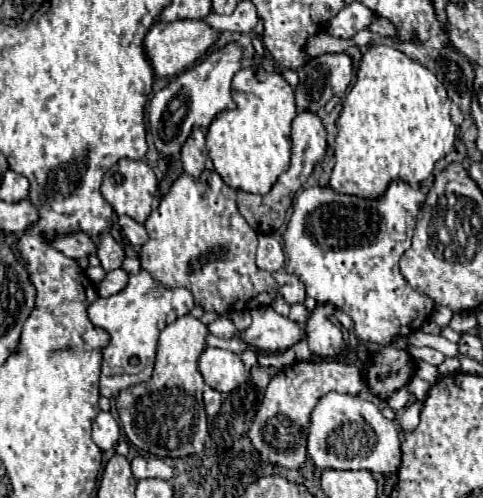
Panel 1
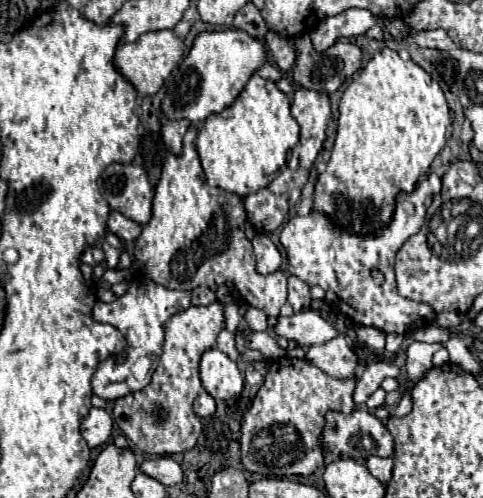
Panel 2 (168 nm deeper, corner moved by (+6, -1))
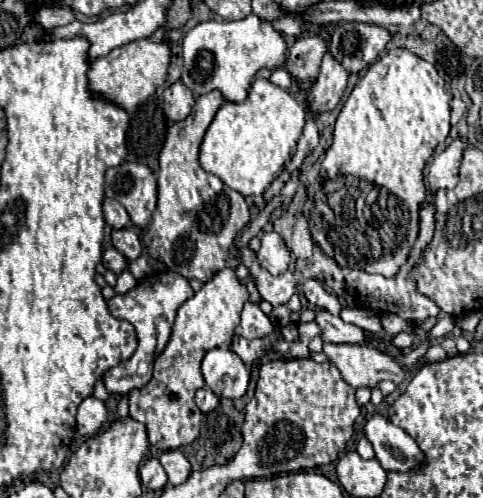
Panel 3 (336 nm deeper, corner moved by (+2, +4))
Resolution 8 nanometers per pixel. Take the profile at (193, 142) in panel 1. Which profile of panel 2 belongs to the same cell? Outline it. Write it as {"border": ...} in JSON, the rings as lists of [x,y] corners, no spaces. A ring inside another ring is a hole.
{"border":[[[177,120],[177,122],[167,122],[161,130],[163,134],[163,142],[167,146],[167,150],[175,156],[181,154],[181,148],[183,148],[183,136],[185,132],[191,128],[191,122],[189,120]]]}

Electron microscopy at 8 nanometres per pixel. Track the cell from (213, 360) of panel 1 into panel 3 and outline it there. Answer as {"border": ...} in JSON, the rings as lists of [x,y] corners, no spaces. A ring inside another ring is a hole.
{"border":[[[227,347],[211,349],[201,363],[205,385],[217,393],[217,397],[239,399],[245,395],[249,385],[249,373],[243,361]]]}

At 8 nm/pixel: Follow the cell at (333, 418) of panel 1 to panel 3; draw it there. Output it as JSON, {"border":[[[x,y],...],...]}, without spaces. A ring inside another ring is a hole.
{"border":[[[373,415],[367,421],[365,437],[371,441],[375,457],[385,471],[409,473],[425,463],[425,453],[419,445],[403,429],[381,415]]]}

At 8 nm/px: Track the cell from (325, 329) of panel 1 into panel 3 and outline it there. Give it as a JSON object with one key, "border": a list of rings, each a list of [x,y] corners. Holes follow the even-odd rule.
{"border":[[[325,343],[323,353],[337,365],[343,379],[357,387],[377,387],[379,381],[389,379],[399,385],[405,379],[399,363],[369,345],[335,345]]]}

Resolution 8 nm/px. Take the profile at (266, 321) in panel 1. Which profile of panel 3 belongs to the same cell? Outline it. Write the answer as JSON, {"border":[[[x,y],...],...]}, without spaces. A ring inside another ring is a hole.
{"border":[[[317,311],[317,319],[315,319],[323,333],[323,341],[329,343],[349,343],[349,345],[365,345],[367,343],[367,333],[357,327],[357,325],[349,325],[345,321],[341,321],[341,317],[333,317],[331,313],[325,311]]]}

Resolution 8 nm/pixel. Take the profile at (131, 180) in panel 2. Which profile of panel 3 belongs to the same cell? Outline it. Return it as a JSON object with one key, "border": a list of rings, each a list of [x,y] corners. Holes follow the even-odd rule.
{"border":[[[121,163],[105,173],[105,195],[117,199],[129,213],[133,225],[145,229],[157,205],[157,181],[147,165]]]}

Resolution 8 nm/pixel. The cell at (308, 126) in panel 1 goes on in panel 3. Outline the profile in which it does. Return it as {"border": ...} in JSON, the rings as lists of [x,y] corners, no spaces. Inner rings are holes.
{"border":[[[327,51],[321,63],[319,77],[313,81],[313,85],[305,93],[305,99],[311,111],[317,115],[317,113],[335,109],[335,105],[339,103],[341,95],[347,89],[347,79],[349,79],[349,71],[337,59],[333,59],[333,55]]]}

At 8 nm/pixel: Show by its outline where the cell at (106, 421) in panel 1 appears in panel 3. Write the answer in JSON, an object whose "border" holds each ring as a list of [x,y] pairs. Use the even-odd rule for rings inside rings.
{"border":[[[87,397],[81,401],[77,409],[77,433],[79,435],[83,437],[95,435],[105,421],[107,421],[107,409],[103,401],[95,397]]]}

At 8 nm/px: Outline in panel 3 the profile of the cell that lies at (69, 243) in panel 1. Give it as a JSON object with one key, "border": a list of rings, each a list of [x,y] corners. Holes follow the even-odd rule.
{"border":[[[107,249],[105,253],[103,253],[103,265],[109,269],[109,271],[113,271],[115,275],[119,275],[119,273],[123,273],[125,269],[127,269],[127,259],[117,251],[117,249]]]}

